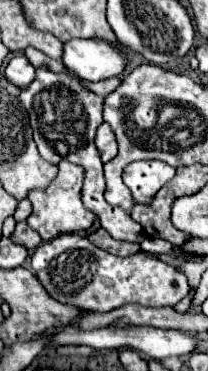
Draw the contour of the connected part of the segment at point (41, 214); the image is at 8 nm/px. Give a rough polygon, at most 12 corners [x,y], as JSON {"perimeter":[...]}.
{"perimeter":[[61,162],[33,190],[27,224],[43,240],[85,232],[95,214],[81,202],[83,168]]}

